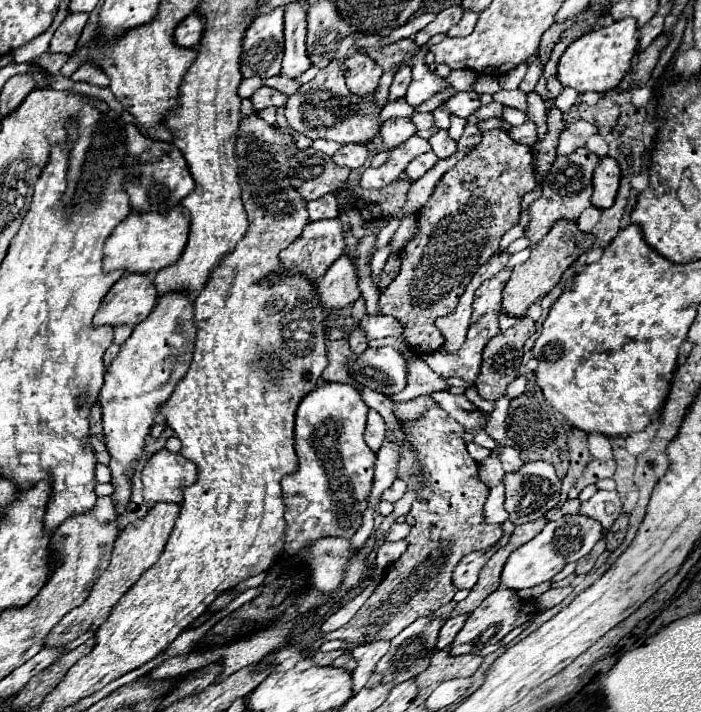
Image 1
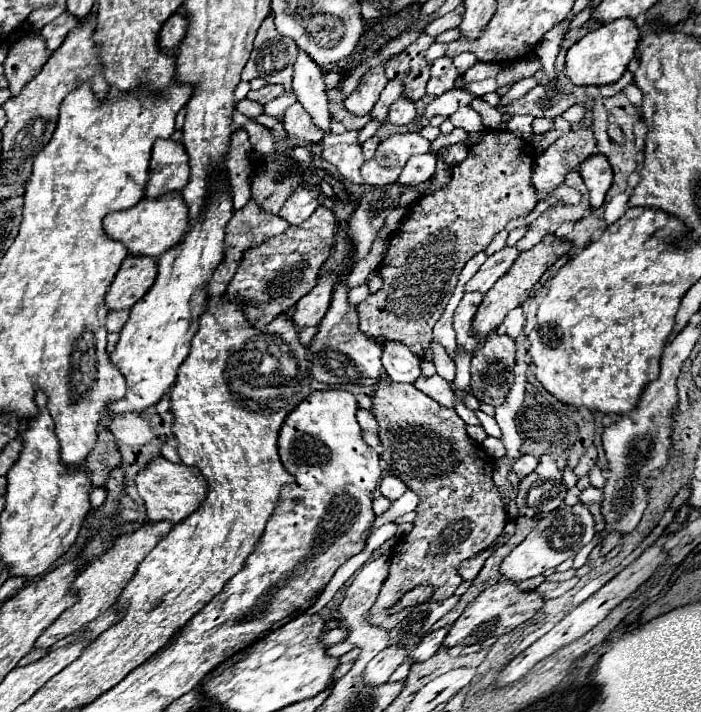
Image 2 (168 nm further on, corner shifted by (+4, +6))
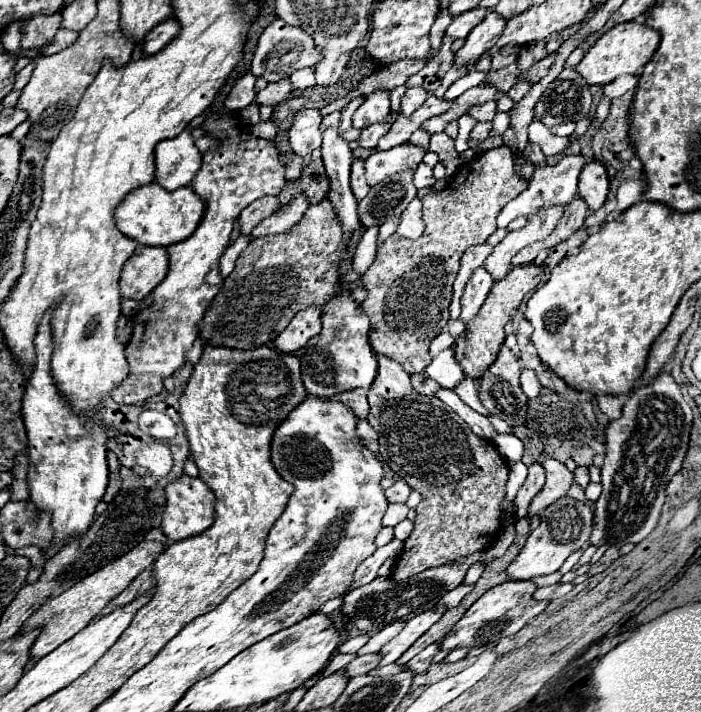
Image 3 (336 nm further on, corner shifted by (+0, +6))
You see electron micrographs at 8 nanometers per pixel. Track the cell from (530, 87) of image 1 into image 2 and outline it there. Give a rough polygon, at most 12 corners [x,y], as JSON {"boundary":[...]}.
{"boundary":[[523,78],[513,82],[501,100],[517,100],[525,96],[537,80]]}

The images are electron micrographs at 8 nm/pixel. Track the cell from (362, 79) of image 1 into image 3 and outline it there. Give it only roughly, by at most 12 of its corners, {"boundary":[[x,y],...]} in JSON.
{"boundary":[[377,90],[353,114],[363,130],[389,114],[389,92]]}

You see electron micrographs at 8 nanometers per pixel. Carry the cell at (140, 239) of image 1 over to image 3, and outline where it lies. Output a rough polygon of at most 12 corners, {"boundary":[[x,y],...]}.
{"boundary":[[135,188],[117,228],[171,246],[195,232],[205,202],[191,188]]}

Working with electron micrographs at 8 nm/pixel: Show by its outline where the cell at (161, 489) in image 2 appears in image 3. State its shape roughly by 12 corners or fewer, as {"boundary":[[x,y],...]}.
{"boundary":[[201,478],[167,488],[161,530],[169,542],[211,528],[215,496]]}

